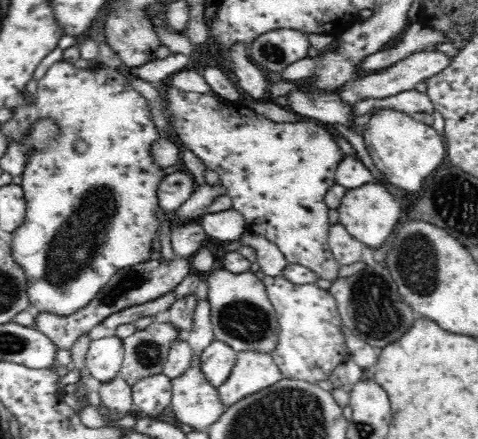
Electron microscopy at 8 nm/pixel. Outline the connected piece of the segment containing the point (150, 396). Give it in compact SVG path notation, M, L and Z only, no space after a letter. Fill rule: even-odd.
M164 373L140 379L131 386L132 413L156 419L171 407L172 379Z

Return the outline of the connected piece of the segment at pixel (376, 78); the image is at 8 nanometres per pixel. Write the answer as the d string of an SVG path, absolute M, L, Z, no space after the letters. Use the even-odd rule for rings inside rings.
M418 52L412 54L410 58L398 62L389 68L384 68L376 72L370 72L354 81L350 81L338 92L341 102L349 108L354 108L358 102L367 100L382 100L399 92L413 90L418 83L424 83L428 78L439 74L444 68L450 65L450 60L442 52Z

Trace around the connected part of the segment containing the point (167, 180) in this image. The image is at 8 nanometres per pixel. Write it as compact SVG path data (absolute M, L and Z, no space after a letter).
M182 170L167 175L160 183L156 192L161 208L175 211L190 195L195 192L196 184L188 172Z

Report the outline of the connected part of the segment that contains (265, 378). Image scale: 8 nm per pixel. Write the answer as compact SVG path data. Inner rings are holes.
M242 350L237 353L230 376L217 389L220 400L228 407L280 379L280 369L270 352Z

